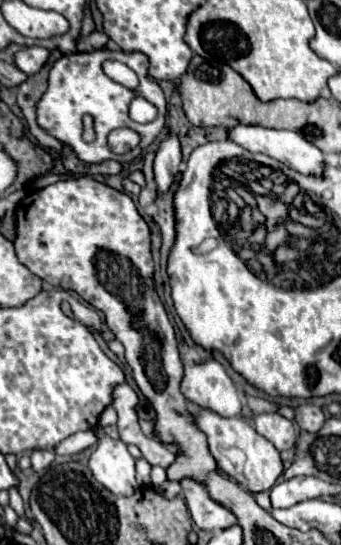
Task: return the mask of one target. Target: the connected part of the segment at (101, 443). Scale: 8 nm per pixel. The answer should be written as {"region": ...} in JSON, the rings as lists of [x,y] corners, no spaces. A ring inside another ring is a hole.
{"region":[[[102,428],[96,430],[98,448],[88,460],[92,476],[116,496],[132,496],[138,490],[134,458],[122,440],[110,438]]]}

